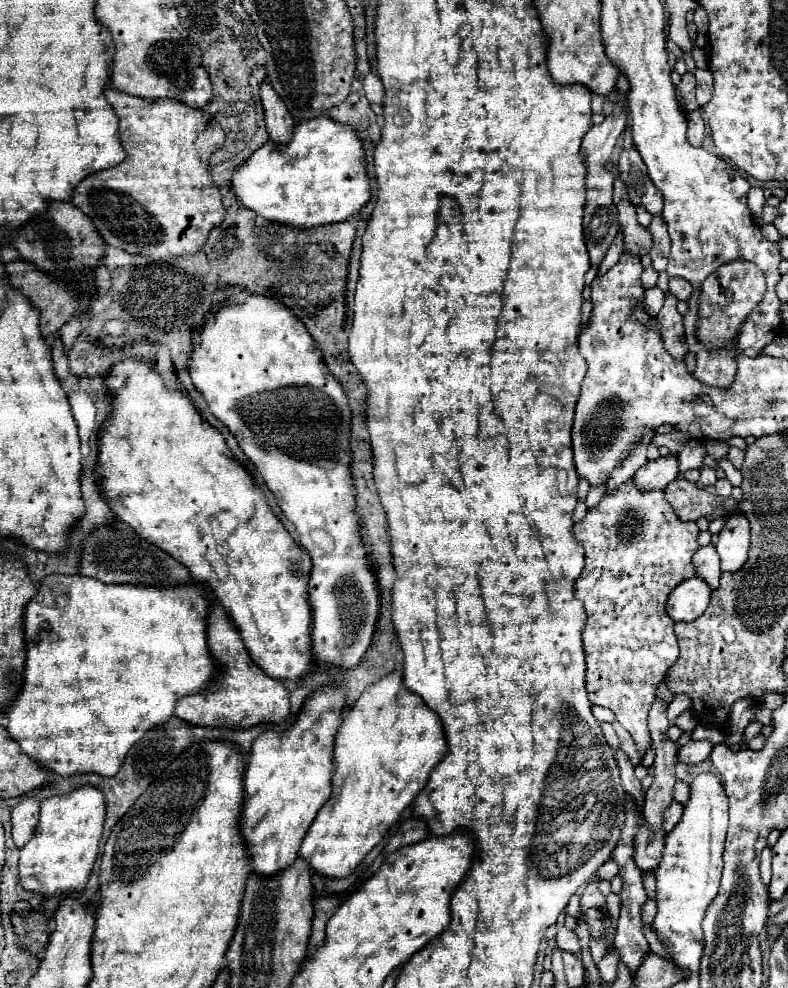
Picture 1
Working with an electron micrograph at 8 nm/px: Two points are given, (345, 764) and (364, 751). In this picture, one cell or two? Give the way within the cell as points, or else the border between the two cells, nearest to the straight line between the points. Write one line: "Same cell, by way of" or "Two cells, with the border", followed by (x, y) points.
Same cell, by way of (354, 756)

